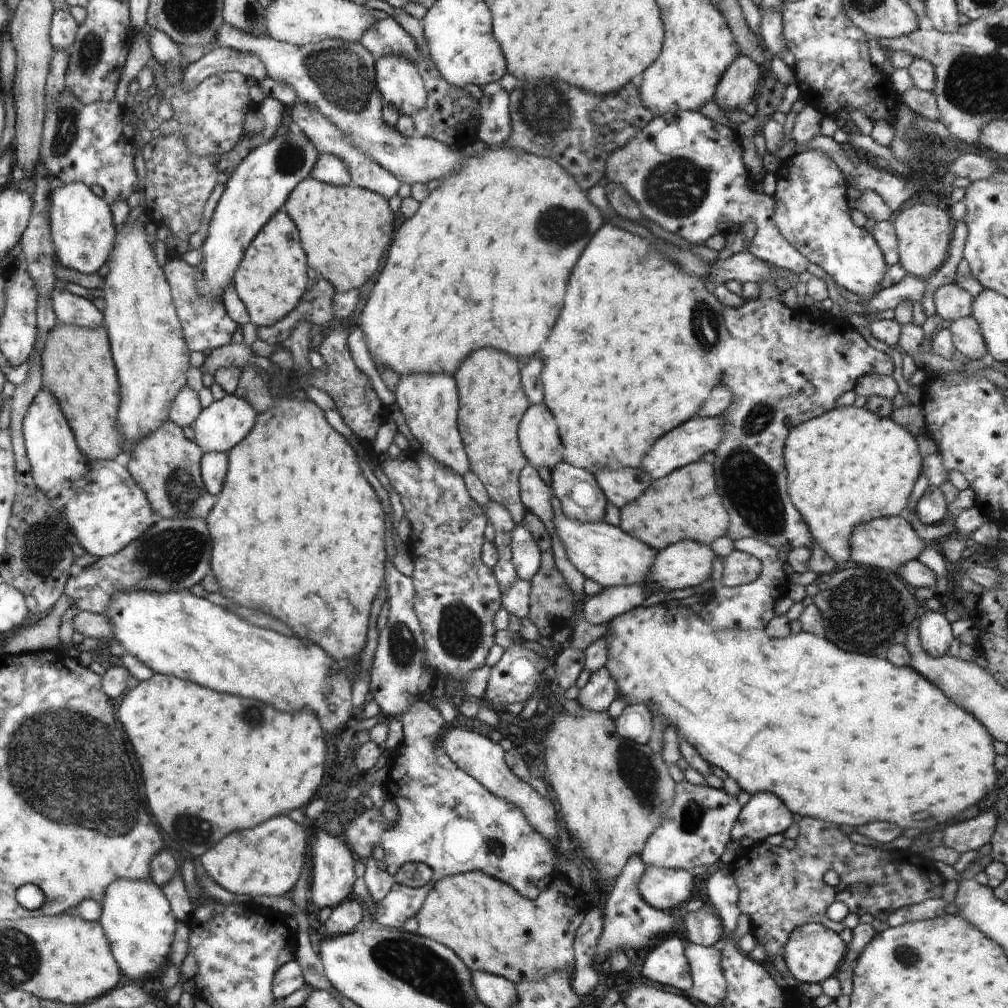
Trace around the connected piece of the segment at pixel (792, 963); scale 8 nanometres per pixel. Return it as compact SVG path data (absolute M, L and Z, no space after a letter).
M809 923L792 930L788 942L784 946L784 962L792 976L800 983L821 984L832 977L840 962L844 959L846 945L833 927L821 926L819 923Z

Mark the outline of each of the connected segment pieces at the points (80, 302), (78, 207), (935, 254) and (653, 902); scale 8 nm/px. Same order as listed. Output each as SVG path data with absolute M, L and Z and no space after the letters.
M58 280L52 290L52 307L57 324L98 328L103 325L103 314L94 306L91 299L75 296L62 288L63 281Z
M64 183L50 194L50 236L57 264L86 275L101 273L115 246L114 215L106 200L95 196L86 184Z
M914 204L911 208L902 210L896 216L896 220L892 221L897 237L899 263L908 274L926 279L942 267L948 257L954 228L946 206L937 208L926 204Z
M645 867L639 891L642 898L656 910L670 910L693 898L694 878L692 872L683 869Z

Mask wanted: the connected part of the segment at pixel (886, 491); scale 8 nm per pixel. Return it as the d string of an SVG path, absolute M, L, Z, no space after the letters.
M840 406L801 423L787 436L783 454L788 496L808 526L814 545L820 546L837 565L850 560L850 536L856 524L905 514L908 498L922 474L923 457L915 437L892 419L880 418L866 408Z

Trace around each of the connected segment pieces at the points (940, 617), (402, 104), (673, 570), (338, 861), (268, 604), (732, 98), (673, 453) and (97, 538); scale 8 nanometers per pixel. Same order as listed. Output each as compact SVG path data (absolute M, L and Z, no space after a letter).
M924 608L920 611L920 644L930 656L944 656L949 652L954 636L944 614Z
M386 54L382 58L375 60L375 80L379 88L380 95L391 106L398 108L400 115L411 116L418 110L423 110L427 102L426 84L419 74L418 66L412 60L400 54Z
M681 541L656 552L649 587L682 590L712 578L714 552L706 544Z
M322 820L311 822L311 827L314 830L312 839L312 857L310 857L312 885L309 888L309 896L314 904L319 908L334 908L342 903L344 898L350 896L352 885L356 880L354 874L354 856L344 844L342 838L329 835L326 831L319 830L322 828Z
M275 365L274 372L279 376L273 379L270 375L270 387L274 394L273 406L266 412L259 413L251 432L239 445L226 453L229 462L228 472L216 504L205 520L214 539L210 572L219 582L219 593L230 598L234 604L265 612L281 620L296 636L323 647L339 664L340 660L352 660L358 665L360 658L364 658L364 650L368 650L368 634L372 634L372 610L376 610L376 598L380 598L380 590L388 586L387 560L391 548L388 510L384 510L384 502L380 502L380 490L376 490L376 486L368 482L368 474L364 474L364 466L360 466L361 456L356 454L356 446L352 446L352 442L348 442L348 438L340 434L340 430L332 426L332 422L328 422L328 414L316 403L310 399L303 402L292 400L290 394L302 388L303 382L297 378L288 378L288 373L280 371Z
M740 51L722 74L714 101L721 110L749 110L760 85L762 72L748 56Z
M714 416L714 418L692 417L689 422L670 430L654 442L649 453L643 457L640 469L644 469L652 481L658 480L671 474L674 470L683 468L692 462L697 462L708 452L714 453L716 446L720 445L720 440L724 436L722 424L724 424L724 420L721 416Z
M42 385L32 400L22 433L36 486L64 514L78 544L88 554L103 558L120 553L161 520L130 471L114 460L88 460L80 452L58 398L46 386Z

